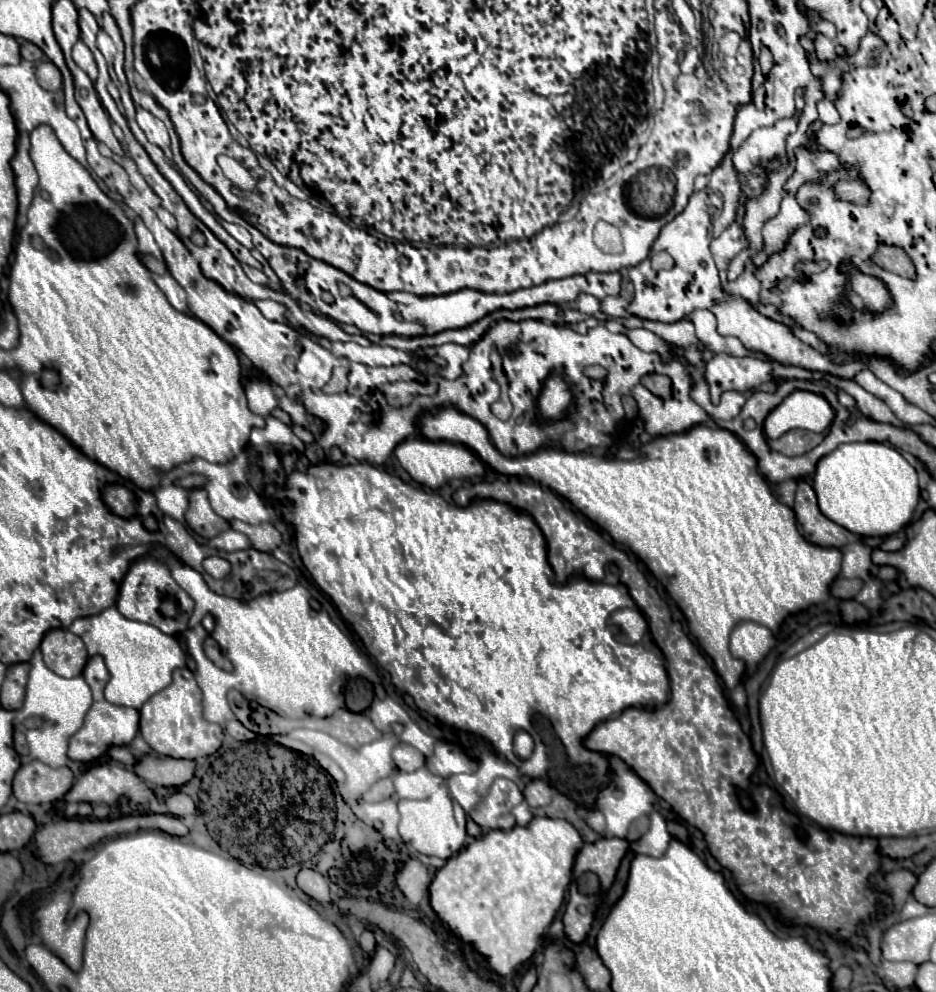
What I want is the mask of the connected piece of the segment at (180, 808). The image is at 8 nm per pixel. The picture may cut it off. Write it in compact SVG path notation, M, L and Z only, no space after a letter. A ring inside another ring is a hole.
M171 792L165 796L165 806L167 810L173 814L173 816L187 816L187 814L193 814L195 812L195 802L183 794L183 792Z

